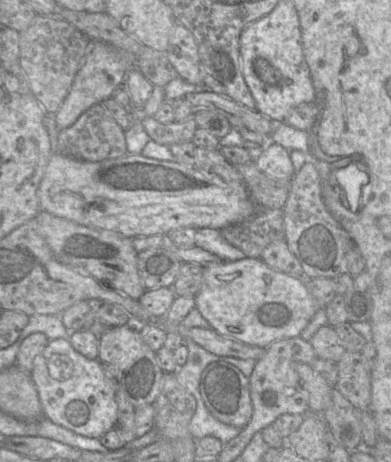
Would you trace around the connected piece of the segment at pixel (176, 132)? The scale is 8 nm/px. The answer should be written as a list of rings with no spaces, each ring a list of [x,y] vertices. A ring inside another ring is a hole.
[[[145,117],[141,120],[141,124],[152,140],[166,146],[192,142],[195,131],[198,128],[193,118],[171,123],[161,123],[154,117]]]

